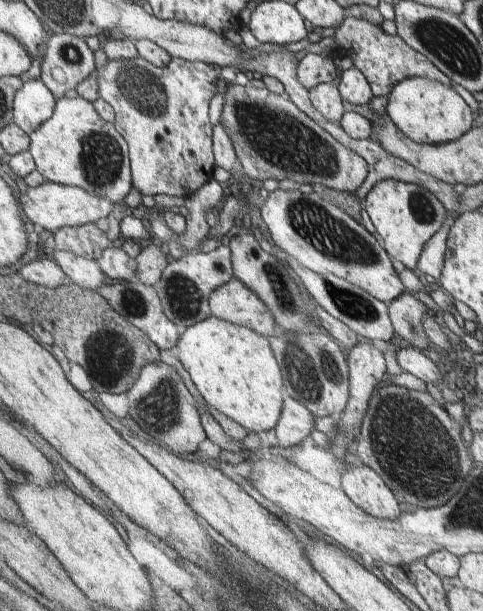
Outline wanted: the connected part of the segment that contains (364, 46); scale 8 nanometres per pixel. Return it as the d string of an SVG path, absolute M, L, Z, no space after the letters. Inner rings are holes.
M346 17L344 24L333 36L338 48L352 49L350 58L353 66L359 68L369 79L375 96L390 96L394 87L406 78L424 76L444 86L452 86L452 79L427 56L412 48L400 35L386 34L380 25L372 24L364 18Z

